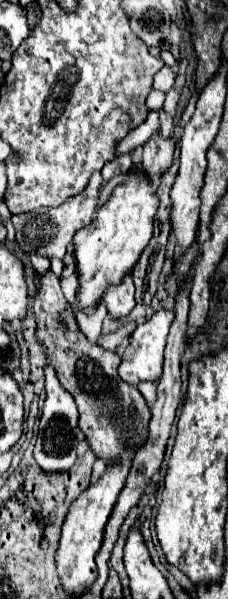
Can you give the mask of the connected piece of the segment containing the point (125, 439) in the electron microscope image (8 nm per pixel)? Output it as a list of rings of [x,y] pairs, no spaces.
[[[53,272],[41,280],[41,288],[35,292],[33,312],[37,318],[37,338],[45,346],[47,360],[53,360],[61,384],[77,402],[79,428],[89,440],[93,452],[111,464],[127,444],[141,448],[141,444],[145,444],[145,432],[151,416],[149,406],[135,386],[125,384],[119,378],[117,368],[121,358],[115,352],[103,350],[99,344],[91,344],[81,334],[75,324],[75,314],[69,312],[69,304],[61,292],[59,278]]]

